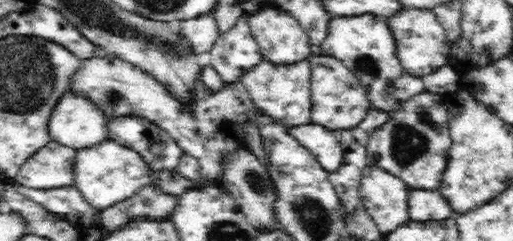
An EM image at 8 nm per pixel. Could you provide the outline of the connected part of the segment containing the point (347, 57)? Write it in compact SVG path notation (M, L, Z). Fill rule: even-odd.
M345 16L333 18L329 35L321 44L322 54L334 56L344 62L360 80L371 109L383 112L396 111L412 96L425 91L424 80L401 65L397 56L396 38L383 18L377 16Z

